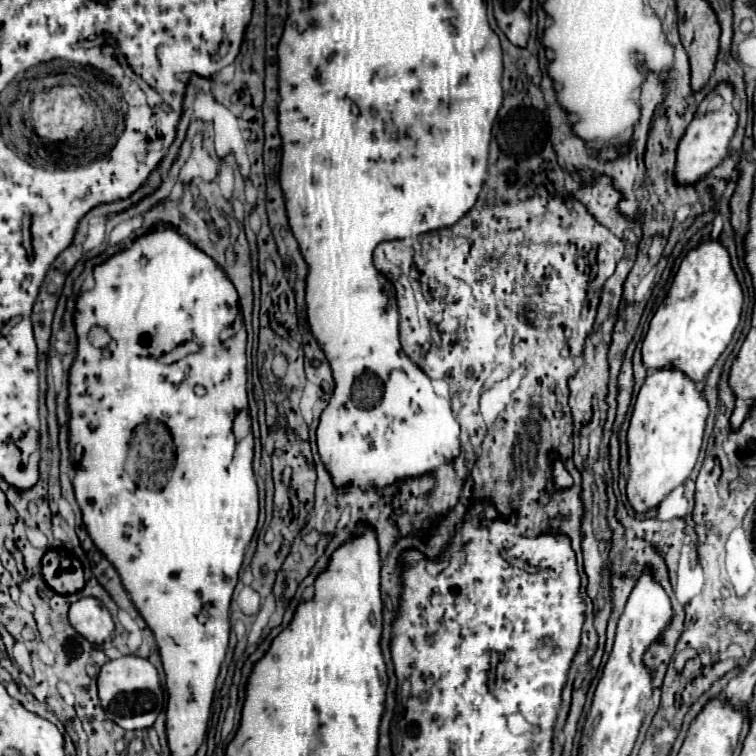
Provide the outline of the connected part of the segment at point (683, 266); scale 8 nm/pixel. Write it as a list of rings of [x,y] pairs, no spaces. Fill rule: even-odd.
[[[704,239],[682,259],[664,303],[650,321],[650,329],[642,343],[646,369],[674,365],[700,383],[728,347],[740,323],[740,311],[742,287],[732,269],[728,249],[720,239]]]

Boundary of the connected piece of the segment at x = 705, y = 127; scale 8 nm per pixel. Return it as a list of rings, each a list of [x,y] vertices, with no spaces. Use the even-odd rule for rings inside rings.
[[[722,81],[714,87],[712,93],[718,93],[724,97],[724,105],[718,111],[702,111],[698,113],[692,123],[688,125],[684,137],[680,139],[678,145],[678,159],[676,159],[676,179],[678,183],[696,183],[698,179],[702,179],[710,169],[714,169],[716,165],[722,163],[722,159],[728,153],[728,143],[736,131],[736,123],[738,123],[738,113],[734,109],[734,89],[728,81]]]

